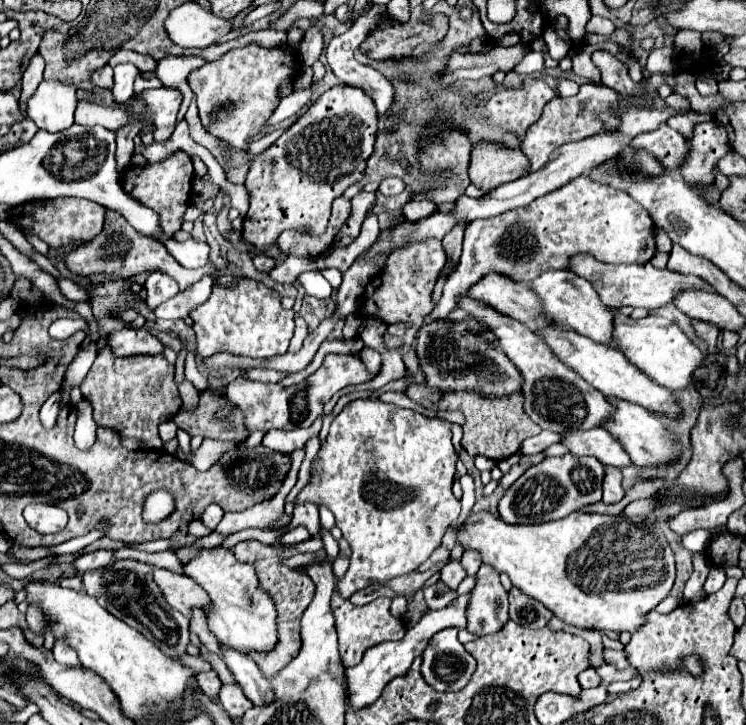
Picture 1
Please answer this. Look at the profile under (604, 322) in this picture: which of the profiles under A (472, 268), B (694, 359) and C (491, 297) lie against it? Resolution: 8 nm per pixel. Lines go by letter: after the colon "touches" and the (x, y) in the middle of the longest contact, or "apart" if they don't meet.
A: touches (545, 271)
B: touches (612, 326)
C: touches (538, 299)

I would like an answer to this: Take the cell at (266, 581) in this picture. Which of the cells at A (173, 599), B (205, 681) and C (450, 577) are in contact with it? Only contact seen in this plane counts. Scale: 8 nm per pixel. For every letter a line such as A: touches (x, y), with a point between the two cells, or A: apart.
A: apart
B: apart
C: apart

